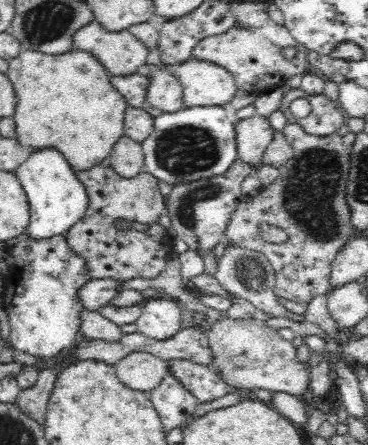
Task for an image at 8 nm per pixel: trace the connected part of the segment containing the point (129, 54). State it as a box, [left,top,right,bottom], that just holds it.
[74,21,149,76]

